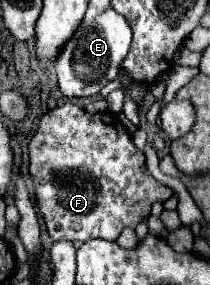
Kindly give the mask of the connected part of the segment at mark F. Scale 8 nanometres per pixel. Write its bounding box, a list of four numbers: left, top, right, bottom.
[28,102,172,242]

